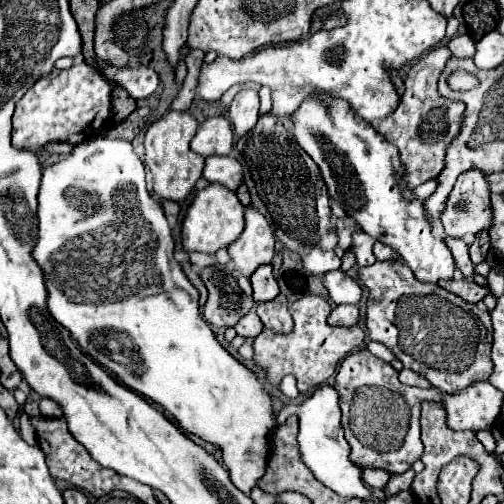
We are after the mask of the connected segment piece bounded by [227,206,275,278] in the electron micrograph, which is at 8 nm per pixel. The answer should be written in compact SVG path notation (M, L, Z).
M255 206L245 208L245 230L227 248L231 260L235 262L235 270L243 276L251 276L259 266L271 264L275 254L275 236L265 216L255 210Z

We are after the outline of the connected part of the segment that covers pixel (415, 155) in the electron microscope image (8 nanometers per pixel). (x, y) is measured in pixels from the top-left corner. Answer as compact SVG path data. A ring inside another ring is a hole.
M437 46L431 52L427 52L419 62L411 68L411 72L405 78L405 94L401 96L399 108L381 122L381 134L395 144L401 152L401 160L405 164L405 176L407 186L419 186L425 180L431 180L439 176L439 172L445 168L445 152L451 144L451 140L459 134L465 104L461 100L449 100L443 98L437 92L437 80L443 72L447 60L451 58L451 52L447 46Z

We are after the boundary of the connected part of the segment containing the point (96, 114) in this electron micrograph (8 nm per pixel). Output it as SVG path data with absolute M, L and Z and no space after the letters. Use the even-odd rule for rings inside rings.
M79 62L69 70L53 68L51 74L35 80L35 84L17 102L13 114L13 146L21 150L41 150L47 142L87 142L105 128L111 116L111 92L113 88L125 88L131 98L147 98L159 86L159 76L147 66L135 66L117 70L115 76L105 76L97 68Z

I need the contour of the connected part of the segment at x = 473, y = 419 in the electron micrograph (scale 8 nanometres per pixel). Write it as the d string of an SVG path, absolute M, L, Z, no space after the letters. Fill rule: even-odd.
M475 382L465 392L447 396L443 394L447 416L453 416L457 430L491 430L501 406L503 394L489 382Z

